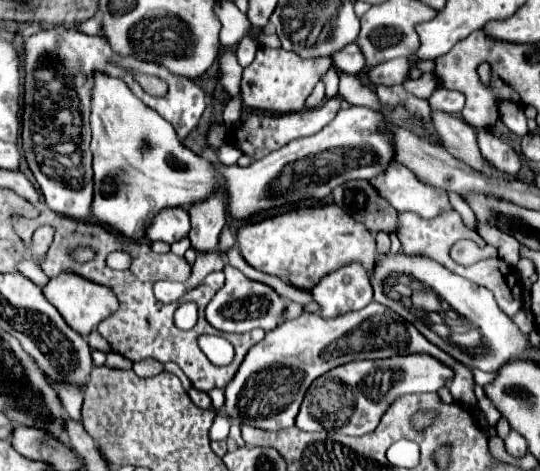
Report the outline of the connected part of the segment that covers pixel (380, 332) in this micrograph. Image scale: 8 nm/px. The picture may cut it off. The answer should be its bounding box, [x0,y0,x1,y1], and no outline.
[224,301,476,429]

